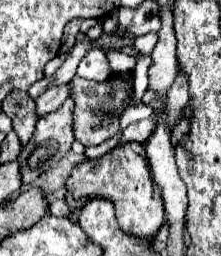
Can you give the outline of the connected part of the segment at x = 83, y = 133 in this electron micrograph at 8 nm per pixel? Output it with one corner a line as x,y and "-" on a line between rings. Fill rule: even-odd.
112,75
110,79
98,83
88,81
82,77
74,77
70,81
72,85
72,97
76,99
76,123
74,123
74,135
82,145
100,145
108,139
112,139
120,131
120,115
116,111
124,111
128,95
132,87
126,83
126,75

